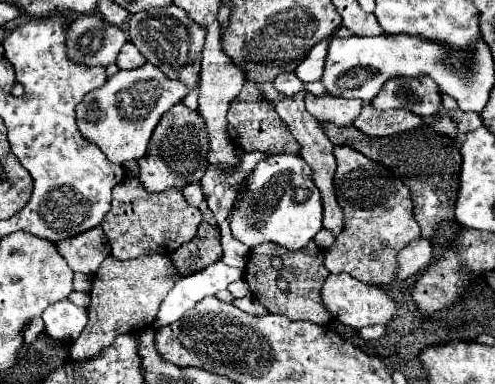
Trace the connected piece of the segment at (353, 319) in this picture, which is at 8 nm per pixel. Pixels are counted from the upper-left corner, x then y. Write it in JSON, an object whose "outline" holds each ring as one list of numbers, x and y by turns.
{"outline":[[331,274,327,278,327,282,323,284,321,298,323,298,323,304,327,306,327,310,331,312,331,316,335,320,339,320,345,326,351,326,355,330,365,328,365,326,373,326,373,324,385,326,393,318,393,314,397,310,395,300,383,288,363,284,363,282,355,280,355,278,351,278,349,274]]}

